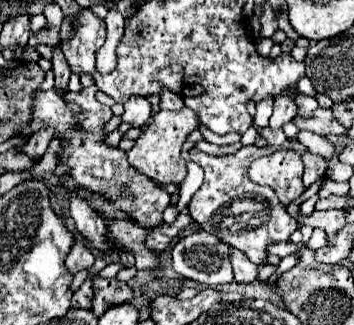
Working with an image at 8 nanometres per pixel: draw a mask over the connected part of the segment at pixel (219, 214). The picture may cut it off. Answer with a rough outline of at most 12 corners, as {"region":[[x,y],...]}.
{"region":[[256,145],[190,159],[206,171],[188,205],[204,231],[268,263],[296,221],[252,183]]}

